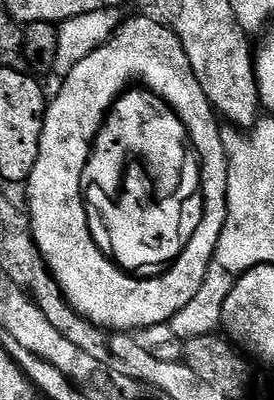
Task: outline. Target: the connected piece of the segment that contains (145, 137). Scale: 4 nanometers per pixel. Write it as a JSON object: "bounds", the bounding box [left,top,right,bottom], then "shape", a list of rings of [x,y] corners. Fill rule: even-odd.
{"bounds":[24,17,228,332],"shape":[[[157,17],[154,18],[130,18],[127,22],[125,19],[125,21],[119,25],[118,29],[114,31],[114,35],[111,36],[103,46],[96,48],[96,52],[92,52],[88,56],[84,56],[84,60],[80,60],[80,64],[76,64],[76,68],[72,68],[70,75],[68,75],[61,83],[62,87],[59,88],[58,95],[56,95],[55,98],[52,98],[52,101],[47,105],[44,128],[42,129],[42,135],[40,136],[40,156],[36,160],[36,168],[32,168],[30,181],[25,183],[24,186],[27,196],[30,197],[28,213],[30,216],[30,225],[34,228],[34,239],[36,240],[36,244],[42,250],[42,255],[46,261],[47,268],[54,273],[54,278],[60,284],[62,294],[70,301],[72,308],[77,314],[87,318],[92,325],[102,326],[105,330],[111,332],[137,332],[140,330],[146,330],[149,326],[165,326],[169,323],[172,316],[176,316],[176,312],[180,312],[180,308],[184,308],[184,304],[189,304],[192,300],[192,296],[196,296],[197,290],[200,289],[200,284],[204,284],[204,272],[208,272],[211,262],[214,261],[216,244],[220,240],[220,232],[224,232],[224,220],[228,216],[228,156],[226,155],[226,149],[224,148],[224,140],[222,139],[223,127],[221,125],[218,126],[218,122],[220,123],[219,115],[214,113],[214,107],[211,106],[208,96],[204,96],[204,88],[200,88],[200,80],[196,80],[196,72],[192,72],[192,64],[188,64],[188,52],[184,50],[184,44],[180,44],[180,40],[174,35],[174,31],[171,30],[169,26],[163,24]],[[137,78],[142,78],[143,83],[141,85],[145,88],[136,88],[134,91],[129,91],[128,94],[130,97],[130,104],[134,105],[136,112],[138,112],[138,114],[136,114],[136,120],[134,120],[134,122],[130,122],[128,126],[124,123],[124,128],[122,128],[122,124],[120,124],[120,128],[104,126],[106,116],[110,113],[114,103],[127,93],[126,85],[128,85],[129,82],[136,81]],[[146,89],[151,90],[156,97],[146,98]],[[170,106],[179,107],[179,113],[182,113],[182,123],[174,119],[174,114],[169,114],[168,108]],[[101,129],[106,133],[106,140],[114,140],[114,142],[110,144],[110,150],[112,150],[112,152],[118,152],[118,154],[114,154],[114,158],[116,158],[116,156],[120,156],[120,158],[122,158],[122,156],[124,156],[124,152],[135,150],[136,147],[134,147],[134,140],[136,140],[136,136],[142,136],[142,138],[140,138],[140,146],[142,146],[144,150],[152,150],[152,154],[148,154],[148,160],[154,164],[154,184],[160,187],[156,188],[156,194],[158,194],[158,212],[156,212],[156,214],[152,214],[152,220],[154,220],[152,224],[158,224],[156,228],[154,228],[154,226],[152,226],[152,228],[146,228],[146,230],[134,230],[134,228],[132,228],[132,230],[126,230],[126,228],[110,228],[110,234],[114,234],[114,250],[118,250],[118,258],[122,258],[122,262],[126,262],[126,266],[130,266],[130,270],[146,270],[149,272],[149,270],[156,269],[161,262],[166,262],[166,258],[174,258],[174,254],[178,254],[178,250],[182,250],[182,242],[186,242],[186,238],[190,238],[190,230],[194,230],[194,226],[198,226],[198,219],[201,218],[201,216],[204,218],[202,230],[198,230],[198,235],[194,237],[194,242],[190,242],[190,250],[186,250],[185,256],[182,257],[182,262],[178,262],[178,266],[174,266],[173,272],[166,274],[166,278],[162,278],[158,282],[129,282],[129,278],[122,278],[122,274],[118,274],[118,270],[114,270],[114,268],[110,267],[108,263],[102,262],[102,257],[104,257],[106,253],[104,253],[100,248],[96,248],[96,244],[94,243],[94,232],[88,217],[88,206],[84,201],[84,179],[94,178],[94,180],[104,180],[104,178],[106,178],[106,172],[110,172],[110,176],[106,178],[106,180],[110,180],[110,178],[114,178],[114,176],[116,176],[116,170],[118,170],[118,168],[116,168],[116,164],[114,164],[114,166],[110,166],[110,168],[106,166],[106,162],[108,162],[108,158],[106,158],[106,156],[108,156],[108,154],[106,154],[106,152],[108,152],[108,142],[99,142],[100,150],[95,150],[98,156],[96,156],[96,158],[90,158],[90,151],[94,149],[98,132]],[[184,131],[188,132],[190,145],[195,146],[197,150],[201,151],[202,155],[205,155],[206,166],[204,167],[204,186],[200,194],[196,190],[198,187],[198,170],[194,170],[194,154],[190,154],[190,156],[188,156],[188,160],[186,160],[186,162],[182,162],[182,150],[180,150],[180,144],[182,144],[182,133],[184,133]],[[162,194],[165,198],[168,198],[168,212],[166,212],[166,214],[162,212]],[[200,199],[202,199],[202,208],[194,208],[193,206],[196,205]],[[174,214],[176,214],[176,220],[166,222],[166,224],[162,226],[162,216],[174,216]]]}

